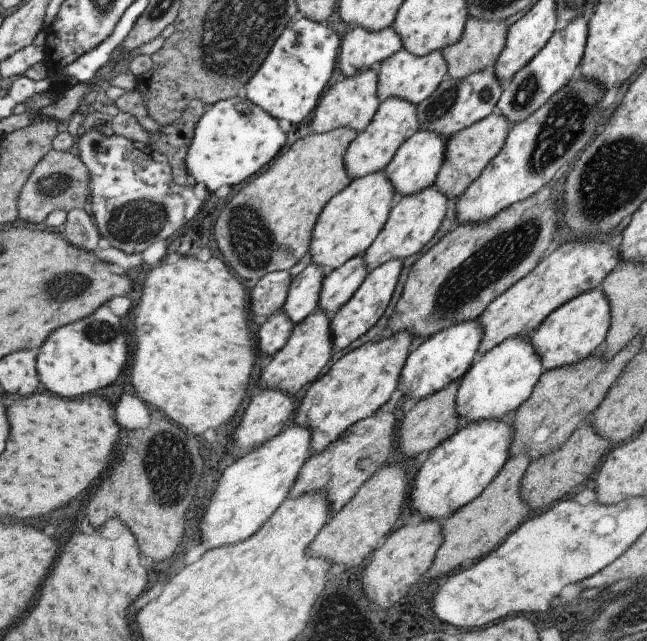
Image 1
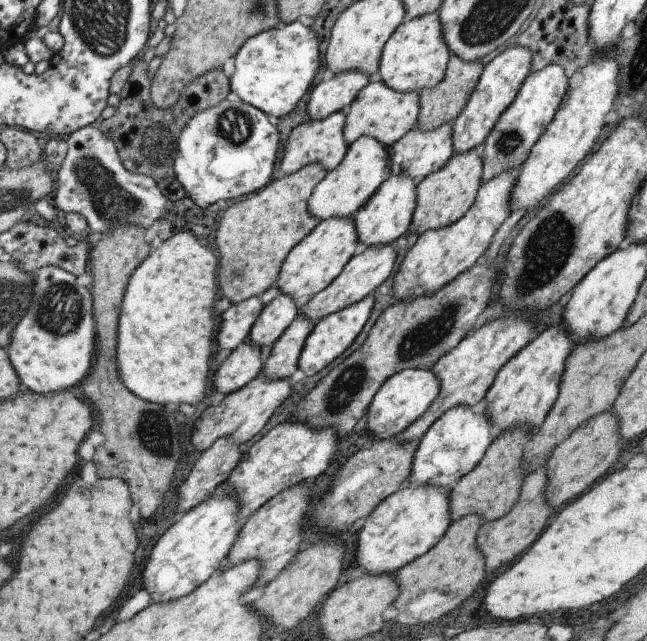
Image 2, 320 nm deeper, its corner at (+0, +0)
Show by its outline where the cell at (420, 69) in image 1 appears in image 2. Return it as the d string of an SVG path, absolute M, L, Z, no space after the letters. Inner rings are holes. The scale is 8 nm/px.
M370 80L343 110L345 120L342 128L342 137L349 146L359 137L366 136L390 147L403 134L410 131L416 124L418 113L418 95L415 93L398 93L390 89L383 81Z

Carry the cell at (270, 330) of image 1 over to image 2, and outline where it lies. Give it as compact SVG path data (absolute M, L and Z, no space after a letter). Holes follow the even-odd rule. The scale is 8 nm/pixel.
M249 343L239 344L226 357L212 374L213 388L225 395L239 390L253 380L262 367L259 362L259 349Z

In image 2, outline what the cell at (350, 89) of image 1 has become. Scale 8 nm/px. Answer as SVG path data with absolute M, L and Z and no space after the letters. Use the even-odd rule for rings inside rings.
M337 111L320 121L311 121L305 118L304 122L292 128L282 148L283 156L281 156L281 162L279 162L281 174L294 173L311 163L322 166L325 172L335 168L342 161L348 147L342 137L344 120L345 112Z

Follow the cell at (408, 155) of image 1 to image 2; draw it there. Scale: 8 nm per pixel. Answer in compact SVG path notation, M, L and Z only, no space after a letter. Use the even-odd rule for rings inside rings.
M405 175L387 177L376 191L352 214L358 242L366 247L389 245L409 230L411 217L415 208L415 184Z

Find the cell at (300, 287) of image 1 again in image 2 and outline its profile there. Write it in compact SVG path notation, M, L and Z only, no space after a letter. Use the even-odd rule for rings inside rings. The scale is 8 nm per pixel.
M278 295L259 311L248 330L248 342L253 347L272 345L285 328L296 320L297 308L291 297Z

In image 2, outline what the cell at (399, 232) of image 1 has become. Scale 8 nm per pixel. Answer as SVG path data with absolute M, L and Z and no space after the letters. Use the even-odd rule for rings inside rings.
M394 242L389 245L367 247L360 255L351 257L341 272L321 292L314 294L303 306L297 309L297 315L304 315L310 321L317 322L327 315L343 310L346 306L359 302L371 294L394 270L399 262L394 251Z

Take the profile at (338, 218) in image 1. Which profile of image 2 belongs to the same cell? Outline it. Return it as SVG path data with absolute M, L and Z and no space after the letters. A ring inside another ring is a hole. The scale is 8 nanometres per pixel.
M352 216L319 221L315 228L287 253L273 287L277 287L281 295L291 297L298 309L314 294L321 292L341 272L345 263L355 254L358 242L356 238Z

